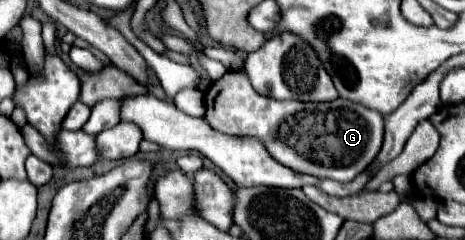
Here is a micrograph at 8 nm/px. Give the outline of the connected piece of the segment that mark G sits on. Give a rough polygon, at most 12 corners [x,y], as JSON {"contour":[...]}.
{"contour":[[244,70],[204,92],[204,118],[280,164],[354,180],[384,118],[346,98],[268,98]]}

